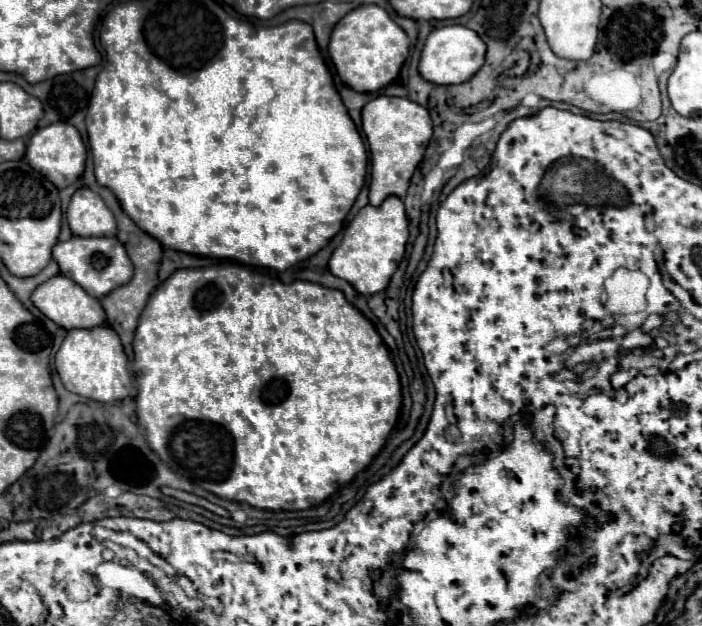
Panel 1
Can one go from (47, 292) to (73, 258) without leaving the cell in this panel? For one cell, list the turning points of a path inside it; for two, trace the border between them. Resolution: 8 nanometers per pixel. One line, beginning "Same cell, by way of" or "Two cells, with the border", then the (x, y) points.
Two cells, with the border (60, 273), (64, 277), (75, 281), (92, 297), (100, 299)

